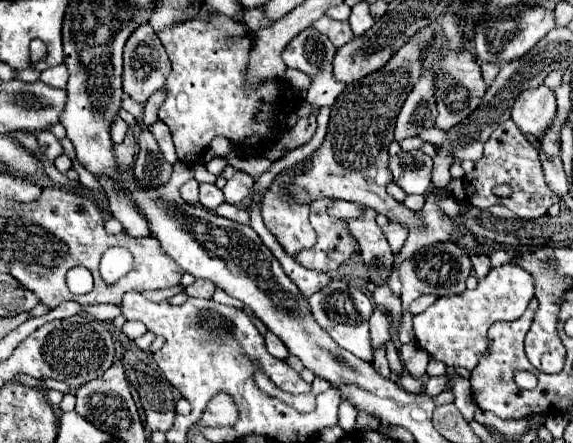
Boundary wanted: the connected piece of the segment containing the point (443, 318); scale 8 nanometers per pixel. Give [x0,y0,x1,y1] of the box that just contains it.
[414,264,534,370]

